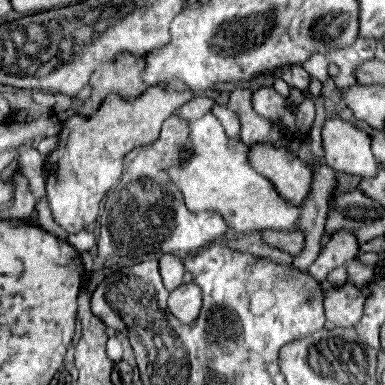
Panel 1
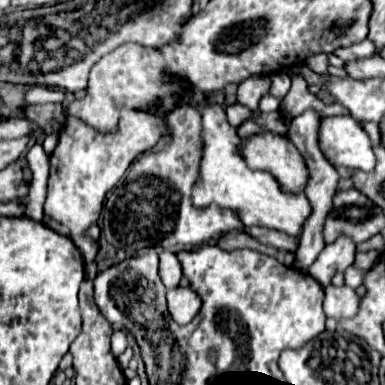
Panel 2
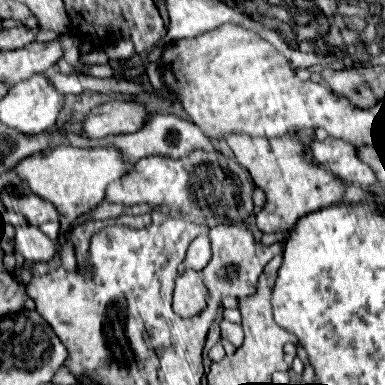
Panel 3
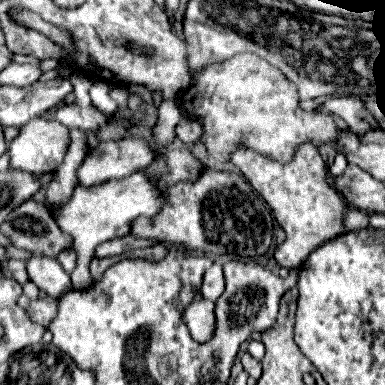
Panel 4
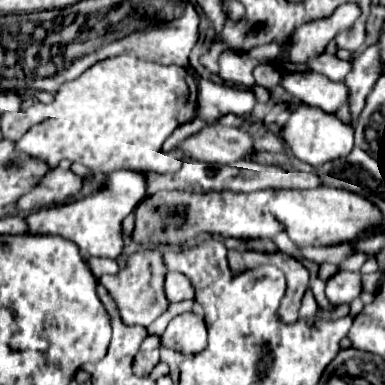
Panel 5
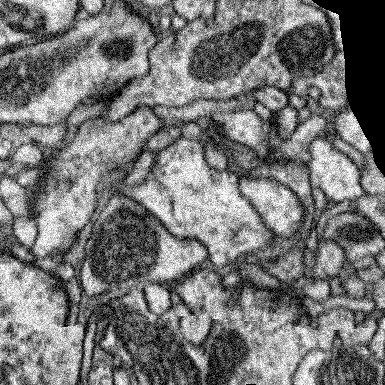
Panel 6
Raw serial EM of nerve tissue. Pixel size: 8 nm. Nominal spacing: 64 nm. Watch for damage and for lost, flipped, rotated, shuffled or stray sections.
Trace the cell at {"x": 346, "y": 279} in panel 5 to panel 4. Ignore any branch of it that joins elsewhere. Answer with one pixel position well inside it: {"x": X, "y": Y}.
{"x": 46, "y": 273}

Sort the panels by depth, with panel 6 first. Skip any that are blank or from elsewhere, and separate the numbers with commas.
6, 1, 2, 4, 3, 5

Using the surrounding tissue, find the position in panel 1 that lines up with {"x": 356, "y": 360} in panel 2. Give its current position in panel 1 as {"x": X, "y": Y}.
{"x": 353, "y": 360}

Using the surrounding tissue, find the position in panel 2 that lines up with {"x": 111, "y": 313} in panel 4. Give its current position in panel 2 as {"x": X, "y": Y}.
{"x": 266, "y": 302}

